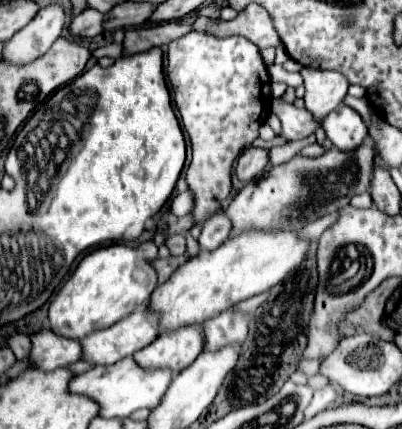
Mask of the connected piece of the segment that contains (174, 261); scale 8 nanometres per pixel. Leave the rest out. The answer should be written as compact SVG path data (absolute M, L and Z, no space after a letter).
M168 256L168 258L156 258L154 262L152 262L152 266L154 266L154 270L158 272L158 284L162 284L162 282L166 282L168 278L170 278L170 274L180 266L180 264L184 264L188 258L176 258L176 256Z

